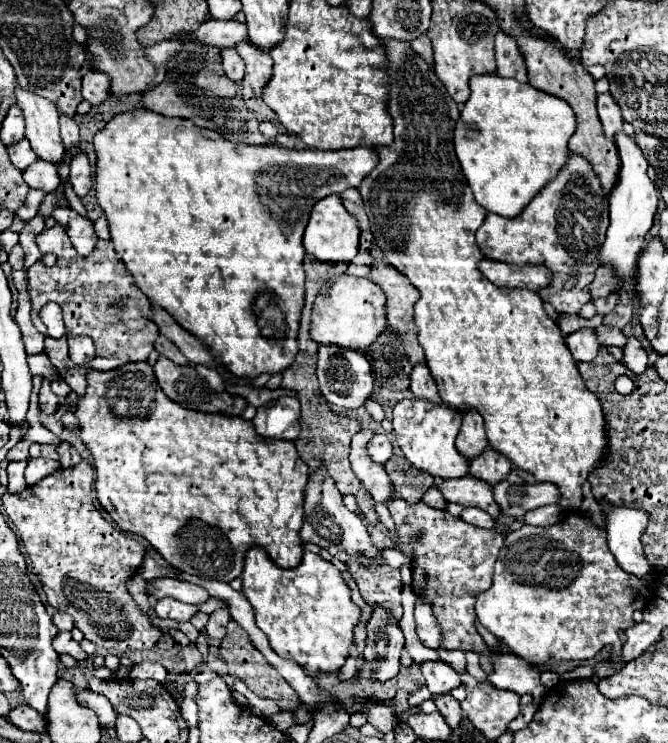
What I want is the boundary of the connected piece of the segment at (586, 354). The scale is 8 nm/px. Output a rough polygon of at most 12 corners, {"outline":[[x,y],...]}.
{"outline":[[593,328],[565,336],[565,344],[577,362],[597,356],[599,342]]}

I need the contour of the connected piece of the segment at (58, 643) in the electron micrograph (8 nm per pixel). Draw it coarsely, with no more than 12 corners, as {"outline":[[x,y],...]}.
{"outline":[[59,632],[53,646],[59,654],[85,660],[87,652],[71,638],[71,632]]}

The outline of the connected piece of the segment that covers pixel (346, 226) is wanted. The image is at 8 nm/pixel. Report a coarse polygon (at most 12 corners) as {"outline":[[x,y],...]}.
{"outline":[[339,194],[313,206],[303,234],[307,254],[351,262],[359,224]]}

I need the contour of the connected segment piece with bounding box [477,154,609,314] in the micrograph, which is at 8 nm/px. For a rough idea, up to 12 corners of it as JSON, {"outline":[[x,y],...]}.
{"outline":[[579,154],[523,214],[487,214],[487,258],[545,264],[557,312],[589,302],[607,194]]}

